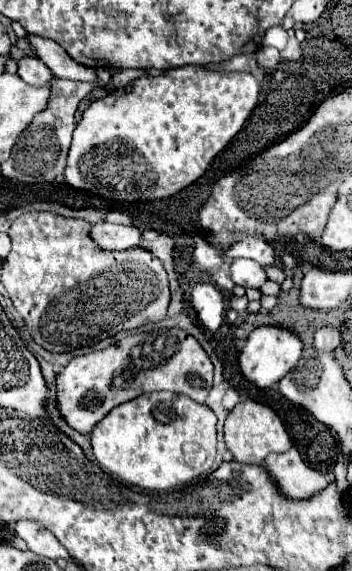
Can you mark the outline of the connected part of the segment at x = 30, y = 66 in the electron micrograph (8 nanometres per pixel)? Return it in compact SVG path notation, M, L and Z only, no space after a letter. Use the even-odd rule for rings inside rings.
M23 56L19 60L19 78L31 86L47 86L53 78L51 70L37 56Z

